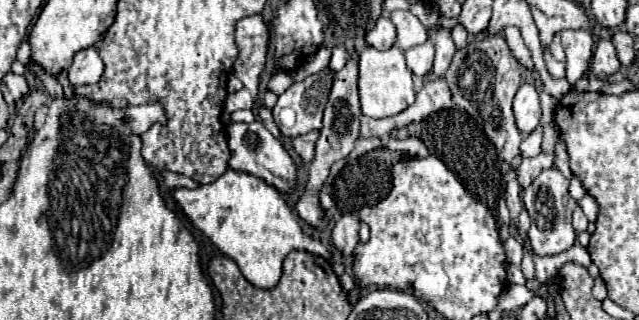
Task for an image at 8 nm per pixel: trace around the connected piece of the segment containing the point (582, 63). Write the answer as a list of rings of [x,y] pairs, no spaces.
[[[583,29],[561,31],[561,41],[567,53],[567,81],[575,85],[589,69],[595,41],[593,35]]]

